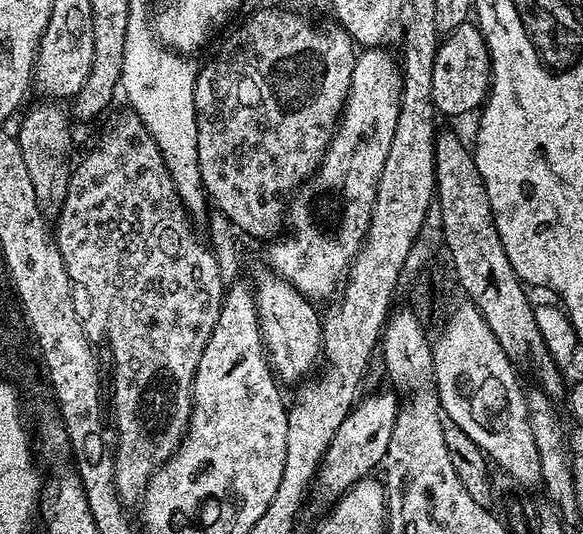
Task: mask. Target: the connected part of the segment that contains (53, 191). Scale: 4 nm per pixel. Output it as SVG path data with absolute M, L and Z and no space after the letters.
M47 98L44 104L35 104L27 113L22 113L23 121L19 124L17 139L21 146L21 158L25 158L25 167L29 169L29 178L33 178L33 194L37 194L37 202L44 216L58 217L61 206L65 202L65 194L69 190L73 156L71 160L71 124L72 113L63 109L62 103Z

